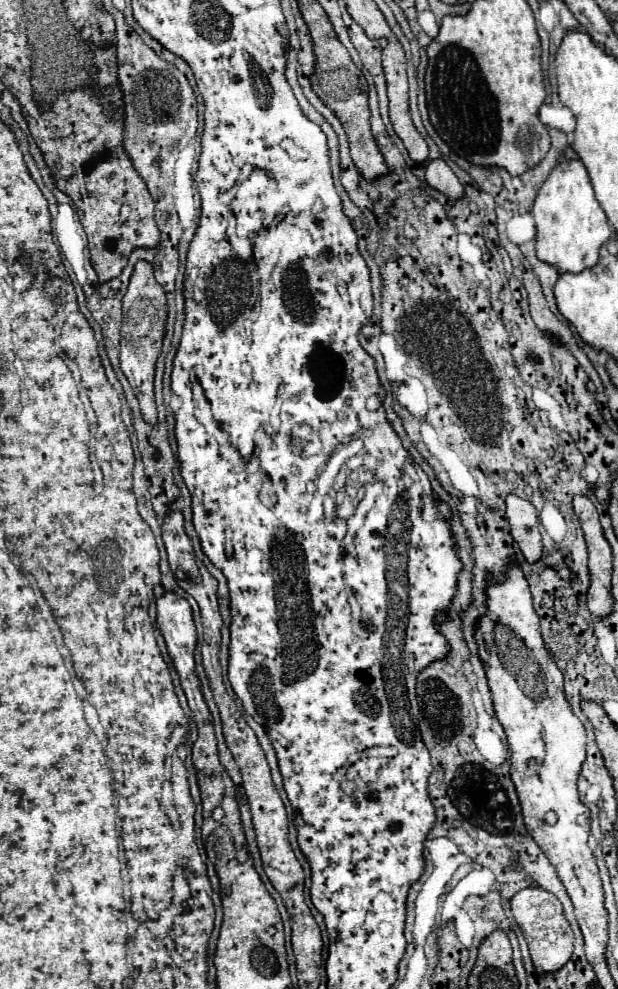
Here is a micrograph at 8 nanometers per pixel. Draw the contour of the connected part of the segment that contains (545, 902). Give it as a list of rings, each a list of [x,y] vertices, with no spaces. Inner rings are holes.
[[[526,887],[510,899],[510,905],[514,919],[528,941],[534,967],[562,967],[570,959],[574,945],[574,931],[562,913],[562,903],[544,889]]]

